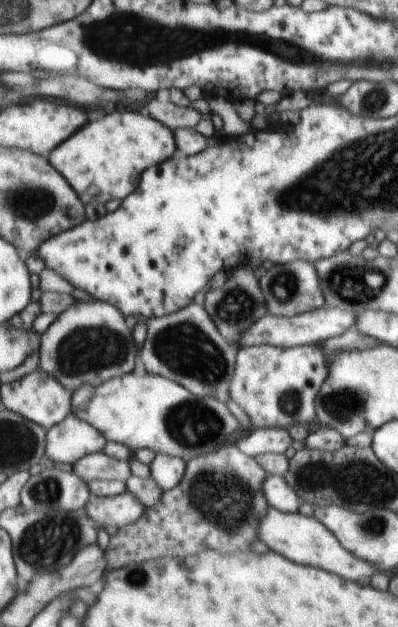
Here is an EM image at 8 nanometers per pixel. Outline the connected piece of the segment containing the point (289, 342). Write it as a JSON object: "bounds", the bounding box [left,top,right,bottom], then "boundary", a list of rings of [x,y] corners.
{"bounds":[238,305,357,349],"boundary":[[[323,305],[318,310],[311,310],[310,312],[304,312],[304,314],[296,314],[296,316],[291,316],[290,318],[270,315],[260,316],[238,338],[238,349],[264,345],[278,348],[316,345],[317,343],[322,343],[322,340],[330,339],[332,336],[340,336],[343,332],[349,331],[350,328],[354,327],[356,313],[357,310],[353,309],[341,309],[337,306],[328,308],[328,306]]]}

